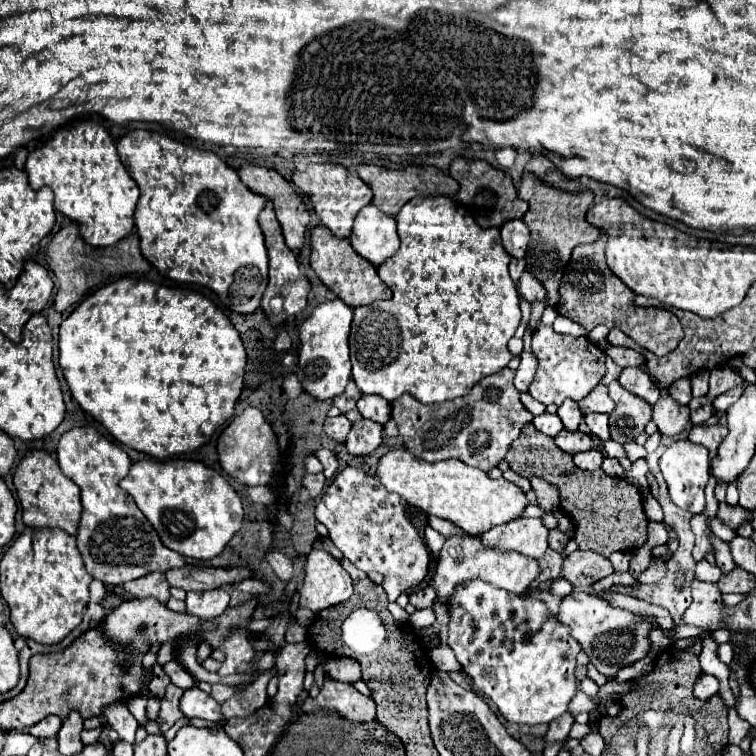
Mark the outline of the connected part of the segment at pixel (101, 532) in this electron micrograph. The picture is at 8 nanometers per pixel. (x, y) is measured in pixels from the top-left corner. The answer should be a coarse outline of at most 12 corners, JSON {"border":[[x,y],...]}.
{"border":[[91,426],[57,444],[81,488],[77,548],[123,584],[185,566],[119,488],[131,460]]}

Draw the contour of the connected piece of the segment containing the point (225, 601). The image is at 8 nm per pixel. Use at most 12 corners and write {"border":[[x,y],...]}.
{"border":[[221,588],[189,592],[187,614],[213,620],[229,606]]}

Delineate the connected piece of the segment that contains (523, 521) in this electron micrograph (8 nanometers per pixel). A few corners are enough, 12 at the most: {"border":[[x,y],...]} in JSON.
{"border":[[517,518],[479,534],[483,548],[539,560],[547,550],[541,518]]}

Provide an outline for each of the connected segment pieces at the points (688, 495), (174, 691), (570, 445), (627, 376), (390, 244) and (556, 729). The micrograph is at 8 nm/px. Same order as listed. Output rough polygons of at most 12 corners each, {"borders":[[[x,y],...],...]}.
{"borders":[[[677,440],[659,466],[671,500],[705,508],[709,450]],[[169,684],[161,698],[157,724],[167,732],[179,718],[181,688]],[[559,432],[555,444],[571,454],[591,448],[585,432]],[[625,368],[619,382],[649,404],[661,398],[657,382],[643,368]],[[367,204],[351,246],[379,266],[399,250],[395,218]],[[569,712],[553,720],[545,746],[567,740],[573,716]]]}

